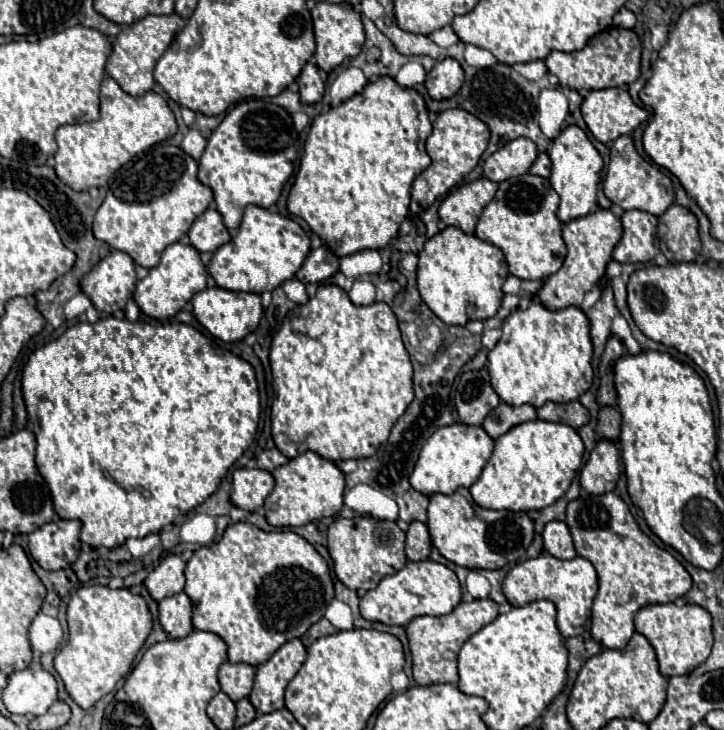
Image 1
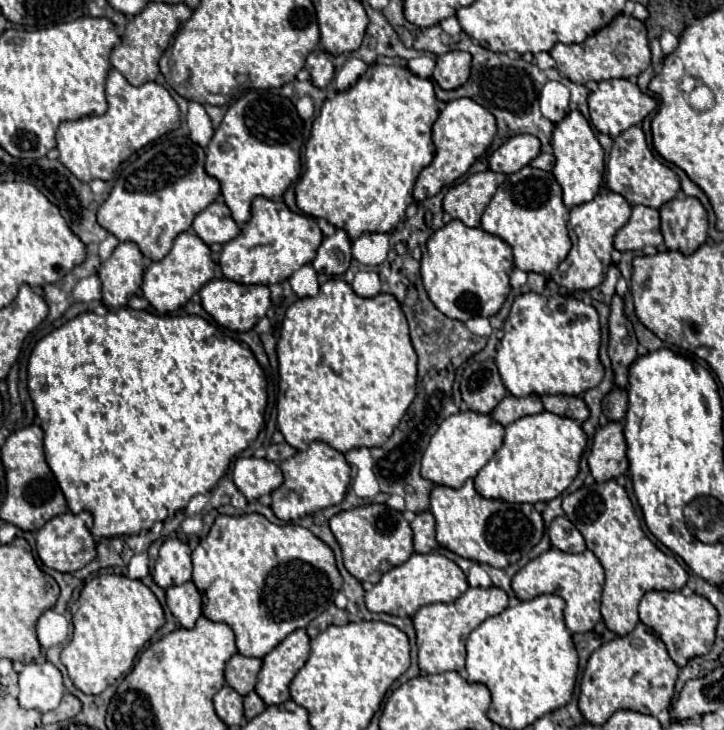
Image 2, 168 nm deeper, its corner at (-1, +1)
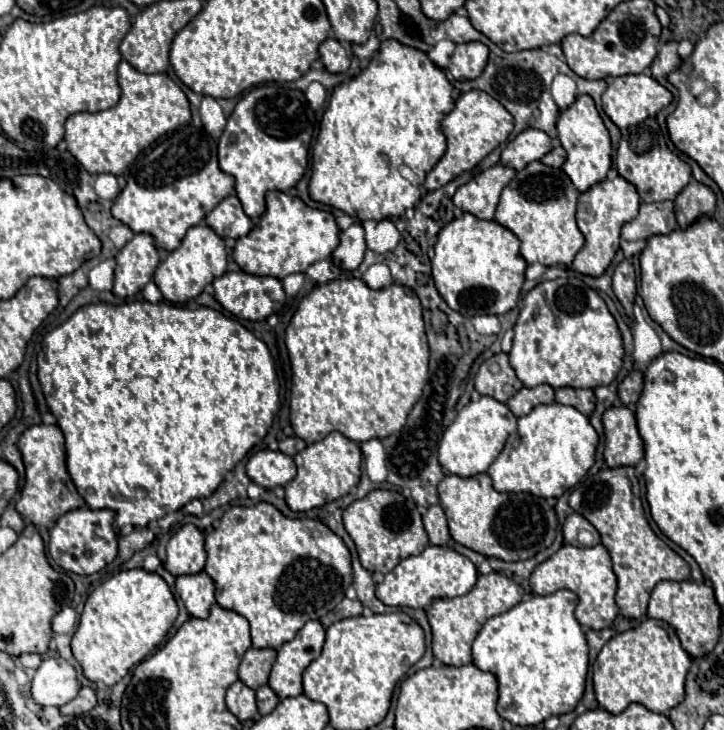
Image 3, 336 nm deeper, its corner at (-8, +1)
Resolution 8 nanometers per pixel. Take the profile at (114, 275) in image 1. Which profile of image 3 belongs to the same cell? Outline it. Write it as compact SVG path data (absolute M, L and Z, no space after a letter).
M146 233L134 235L134 239L116 255L112 293L122 299L138 295L152 279L158 261L160 257L154 247L154 239Z

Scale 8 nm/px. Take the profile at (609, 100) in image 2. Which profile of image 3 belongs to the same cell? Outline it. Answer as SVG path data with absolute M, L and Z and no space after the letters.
M624 75L624 77L616 77L608 89L602 95L602 109L604 113L612 119L612 123L618 129L626 129L630 125L636 125L648 117L654 117L660 109L664 109L668 103L672 101L672 93L662 87L656 79L648 77L648 75Z

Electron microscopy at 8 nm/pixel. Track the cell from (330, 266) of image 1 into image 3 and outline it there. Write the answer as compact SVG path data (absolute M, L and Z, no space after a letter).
M356 221L346 231L340 231L340 243L332 253L332 265L336 265L342 271L354 271L364 259L364 251L364 229Z

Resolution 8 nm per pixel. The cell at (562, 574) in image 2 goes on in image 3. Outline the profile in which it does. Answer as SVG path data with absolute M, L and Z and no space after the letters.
M562 545L550 559L540 563L530 575L530 587L536 595L550 595L558 589L568 589L578 595L576 619L582 627L590 629L606 629L612 625L618 615L618 607L614 603L616 593L616 575L612 571L612 559L604 545L596 547L574 547Z

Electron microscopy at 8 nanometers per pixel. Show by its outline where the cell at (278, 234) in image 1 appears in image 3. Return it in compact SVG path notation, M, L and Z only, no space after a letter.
M282 191L266 193L266 211L256 227L236 241L232 259L246 273L258 277L284 279L292 273L304 273L312 263L328 259L338 245L338 225L334 215L322 209L304 205L298 197L290 197Z

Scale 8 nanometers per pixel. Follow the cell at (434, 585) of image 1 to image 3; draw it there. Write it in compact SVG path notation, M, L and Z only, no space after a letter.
M428 545L420 555L402 559L394 571L384 575L384 581L376 587L376 597L390 607L428 609L436 597L460 597L466 595L478 579L478 571L470 559L456 551L446 551L436 545Z

